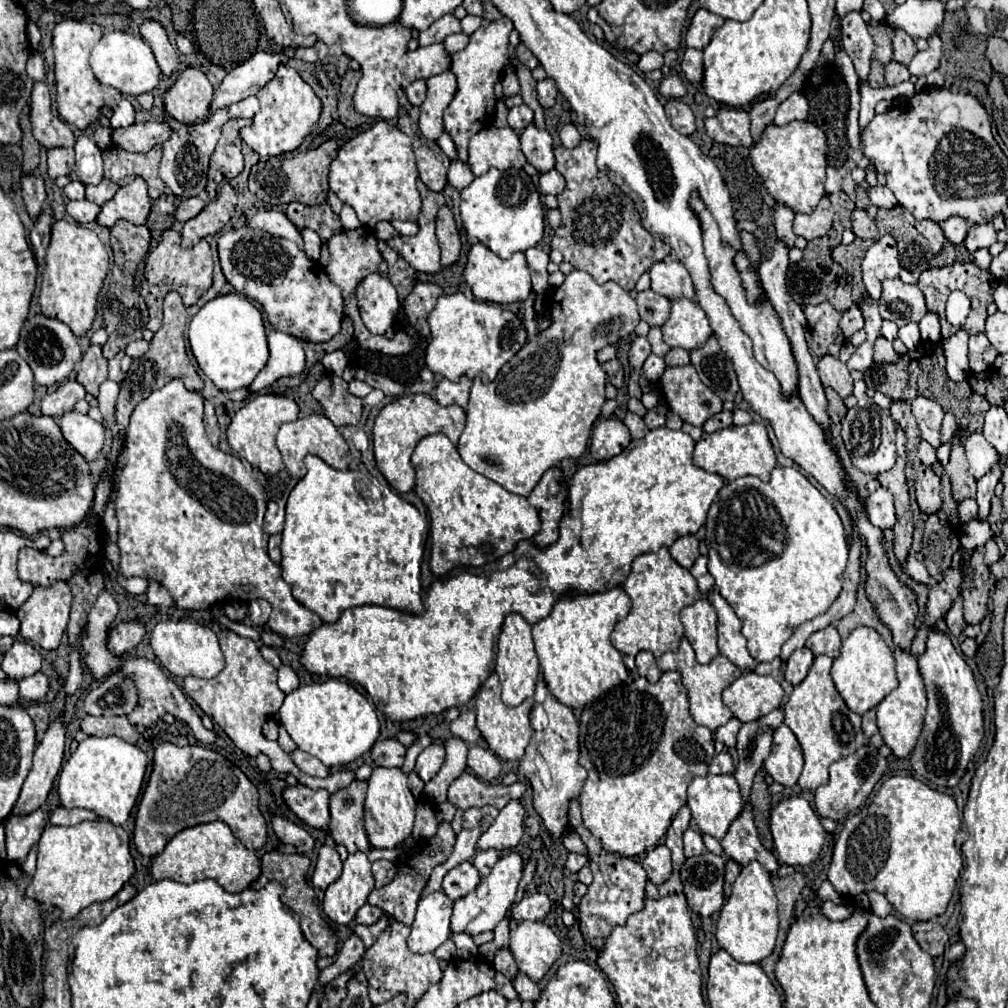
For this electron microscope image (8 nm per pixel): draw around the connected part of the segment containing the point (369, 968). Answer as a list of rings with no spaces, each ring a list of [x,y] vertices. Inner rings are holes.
[[[392,921],[390,927],[380,933],[376,943],[366,951],[366,955],[362,959],[362,971],[368,977],[368,983],[370,983],[368,993],[370,993],[370,1001],[374,1005],[386,1003],[394,995],[404,991],[408,995],[406,1007],[414,1007],[418,1003],[418,999],[428,991],[428,987],[442,979],[442,969],[440,969],[440,963],[434,957],[434,953],[424,953],[424,955],[412,953],[406,947],[408,935],[410,935],[410,927],[406,927],[398,921]]]

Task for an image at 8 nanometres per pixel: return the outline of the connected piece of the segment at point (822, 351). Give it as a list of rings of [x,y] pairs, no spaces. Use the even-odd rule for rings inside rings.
[[[820,303],[820,305],[806,305],[804,307],[804,315],[808,319],[808,327],[814,339],[814,347],[812,353],[816,357],[822,355],[834,355],[838,357],[840,347],[846,343],[838,321],[840,321],[840,313],[828,303]]]

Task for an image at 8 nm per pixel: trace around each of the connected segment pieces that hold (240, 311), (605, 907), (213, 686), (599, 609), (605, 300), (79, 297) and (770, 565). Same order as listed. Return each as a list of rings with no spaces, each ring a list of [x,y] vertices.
[[[218,295],[208,301],[190,321],[188,341],[202,373],[226,393],[248,387],[268,361],[262,315],[244,295]]]
[[[578,799],[570,801],[568,823],[582,837],[582,841],[586,843],[586,847],[590,851],[588,853],[590,869],[594,873],[594,881],[588,887],[588,893],[582,897],[582,903],[580,903],[578,925],[580,925],[580,931],[584,935],[584,941],[588,945],[592,945],[594,949],[602,949],[602,945],[604,945],[606,937],[612,933],[612,929],[616,925],[624,925],[628,915],[632,915],[632,913],[636,913],[644,907],[644,903],[642,903],[644,901],[644,883],[646,883],[648,877],[646,877],[646,871],[636,861],[632,861],[630,857],[608,853],[608,851],[602,849],[600,841],[596,837],[592,837],[590,831],[582,825]]]
[[[222,629],[218,631],[218,641],[222,645],[222,653],[226,657],[226,667],[224,671],[220,671],[214,679],[198,679],[198,677],[186,677],[184,679],[184,691],[186,695],[214,721],[220,725],[222,731],[226,731],[226,735],[234,741],[234,745],[244,751],[250,757],[256,757],[260,753],[268,755],[272,769],[280,771],[280,773],[292,773],[298,777],[300,783],[308,785],[310,789],[326,789],[330,793],[336,793],[344,787],[348,787],[354,779],[352,771],[334,771],[332,775],[324,777],[324,779],[316,779],[310,775],[304,775],[294,761],[288,757],[288,753],[282,753],[280,745],[274,741],[268,741],[260,729],[262,725],[272,719],[272,715],[280,709],[282,701],[284,701],[284,693],[278,689],[276,679],[278,679],[278,671],[262,657],[260,653],[260,645],[252,643],[252,639],[244,639],[240,635],[236,635],[230,629]]]
[[[620,585],[602,593],[566,593],[554,603],[552,613],[534,625],[532,635],[540,669],[550,693],[560,703],[584,709],[592,699],[628,677],[622,653],[610,643],[610,633],[630,607],[632,601]]]
[[[570,271],[564,279],[564,283],[552,293],[552,299],[550,299],[550,315],[552,315],[552,327],[548,327],[548,331],[540,331],[534,339],[530,339],[500,371],[498,371],[498,377],[492,381],[492,383],[482,383],[480,379],[474,379],[474,385],[470,389],[470,401],[468,401],[468,407],[466,407],[466,427],[460,435],[460,441],[458,441],[458,453],[462,457],[462,461],[474,469],[476,473],[492,479],[494,483],[502,485],[506,491],[510,493],[516,493],[516,495],[522,495],[522,497],[528,497],[530,491],[538,485],[540,477],[552,469],[552,467],[558,467],[562,459],[568,459],[568,457],[580,457],[588,445],[588,439],[590,439],[590,431],[592,431],[592,425],[594,421],[598,419],[600,415],[600,409],[604,405],[604,385],[606,385],[606,373],[604,369],[600,367],[600,363],[596,361],[596,351],[610,345],[610,343],[618,343],[620,339],[626,339],[634,327],[638,325],[640,321],[640,315],[638,315],[638,309],[636,309],[636,301],[628,295],[628,291],[624,291],[618,283],[614,281],[608,281],[604,285],[598,285],[586,271]]]
[[[56,221],[52,225],[52,239],[46,253],[46,269],[42,275],[40,309],[46,317],[66,323],[76,337],[84,335],[96,315],[96,297],[108,273],[108,253],[98,235],[72,221]]]
[[[776,467],[768,483],[750,475],[728,481],[718,493],[718,501],[708,511],[706,545],[708,571],[716,579],[718,593],[742,621],[742,635],[748,639],[748,651],[758,663],[778,657],[794,629],[828,611],[842,591],[842,577],[848,561],[844,525],[834,505],[794,467]]]

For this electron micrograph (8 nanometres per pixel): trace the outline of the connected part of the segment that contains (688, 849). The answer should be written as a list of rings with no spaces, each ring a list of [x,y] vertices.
[[[688,829],[684,833],[684,855],[686,857],[694,857],[694,855],[704,855],[708,849],[702,841],[702,835],[698,831],[692,831]]]

